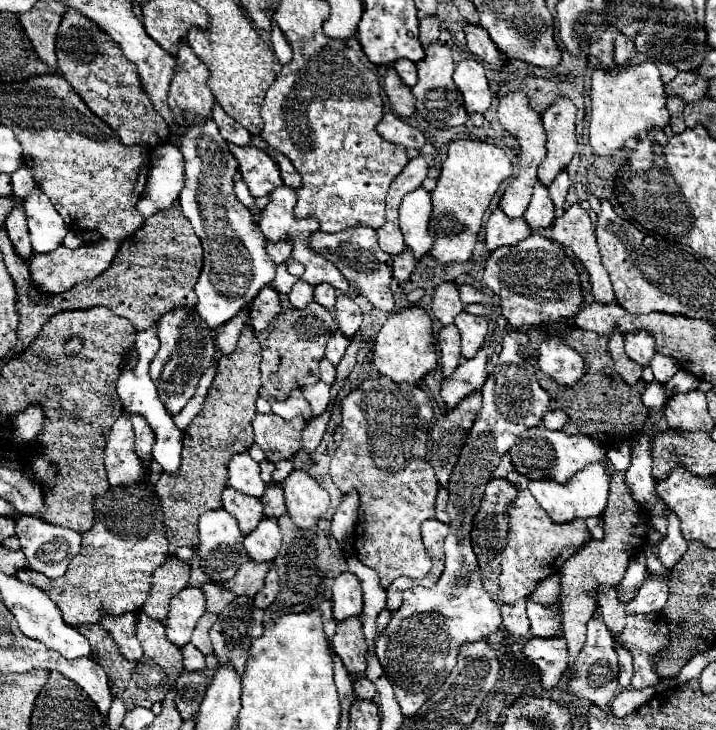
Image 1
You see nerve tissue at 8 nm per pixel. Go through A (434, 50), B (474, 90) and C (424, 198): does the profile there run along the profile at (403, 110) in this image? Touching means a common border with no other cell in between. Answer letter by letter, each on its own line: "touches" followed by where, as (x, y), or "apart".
A: touches (414, 98)
B: apart
C: apart

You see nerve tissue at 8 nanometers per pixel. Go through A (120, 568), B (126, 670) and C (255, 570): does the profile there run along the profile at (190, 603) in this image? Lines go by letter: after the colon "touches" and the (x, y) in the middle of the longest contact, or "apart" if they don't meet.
A: apart
B: touches (167, 637)
C: apart

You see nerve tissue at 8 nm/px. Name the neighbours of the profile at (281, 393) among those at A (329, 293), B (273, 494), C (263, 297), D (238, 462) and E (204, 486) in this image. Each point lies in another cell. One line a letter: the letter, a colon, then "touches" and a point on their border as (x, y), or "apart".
A: touches (322, 305)
B: apart
C: touches (275, 317)
D: apart
E: touches (259, 368)

